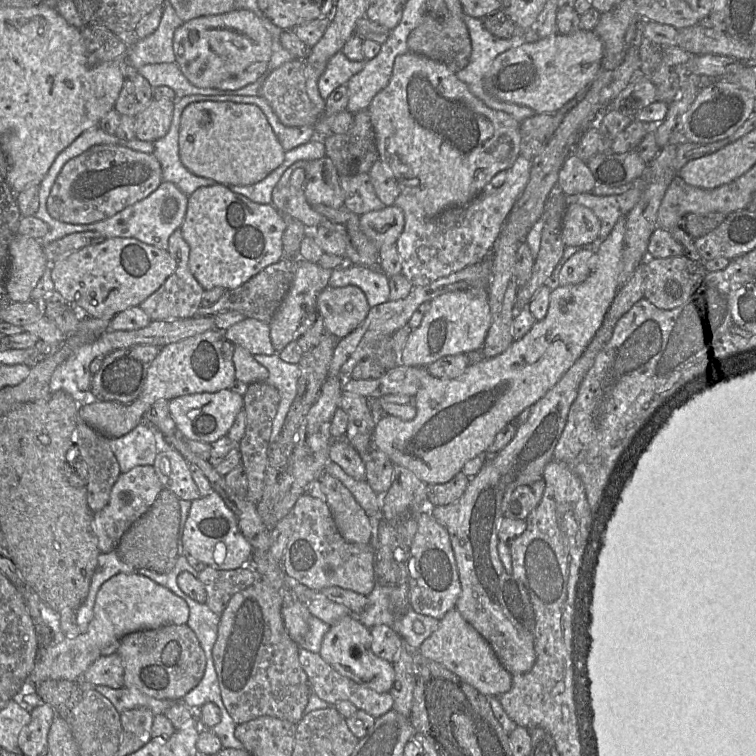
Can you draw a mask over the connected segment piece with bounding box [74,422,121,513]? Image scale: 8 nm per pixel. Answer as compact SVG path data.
M85 422L77 426L74 435L75 446L87 464L87 503L93 513L108 504L112 487L121 474L109 439Z

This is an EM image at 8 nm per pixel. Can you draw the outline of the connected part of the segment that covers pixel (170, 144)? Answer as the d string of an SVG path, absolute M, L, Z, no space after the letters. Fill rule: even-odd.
M192 95L175 99L170 129L163 138L154 142L152 155L161 165L163 182L174 184L188 197L198 188L212 186L216 182L190 173L180 161L178 137L182 112L191 103L208 101L208 99L216 102L215 99L221 98L223 96Z

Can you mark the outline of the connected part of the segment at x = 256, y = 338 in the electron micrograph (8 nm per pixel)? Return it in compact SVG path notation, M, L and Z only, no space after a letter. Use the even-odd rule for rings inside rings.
M245 318L226 329L223 335L234 346L241 346L252 355L276 354L271 343L268 323Z

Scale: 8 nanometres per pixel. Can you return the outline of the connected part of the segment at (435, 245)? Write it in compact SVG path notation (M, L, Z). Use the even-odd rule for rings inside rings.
M519 156L513 165L496 174L470 202L450 207L437 216L427 217L418 200L400 193L395 204L404 213L404 228L396 241L402 275L416 286L426 286L453 272L484 260L516 202L530 180L532 160Z

